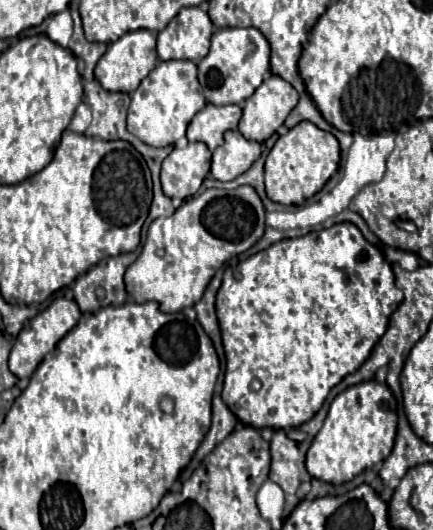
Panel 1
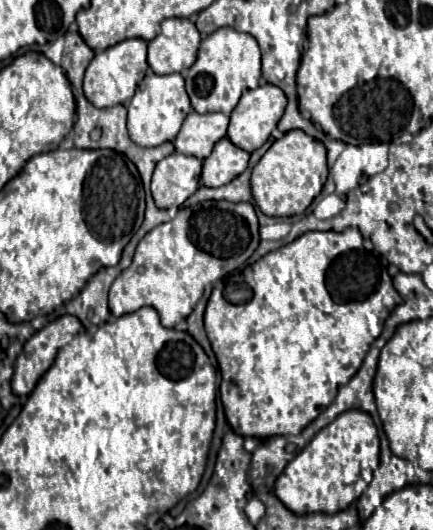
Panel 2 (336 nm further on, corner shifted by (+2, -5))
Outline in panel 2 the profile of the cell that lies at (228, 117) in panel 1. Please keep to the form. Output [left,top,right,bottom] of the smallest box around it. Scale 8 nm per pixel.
[174,111,228,159]

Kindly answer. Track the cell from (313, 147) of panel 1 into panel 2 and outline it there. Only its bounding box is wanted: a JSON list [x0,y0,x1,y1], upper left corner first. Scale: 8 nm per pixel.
[252,129,328,217]

